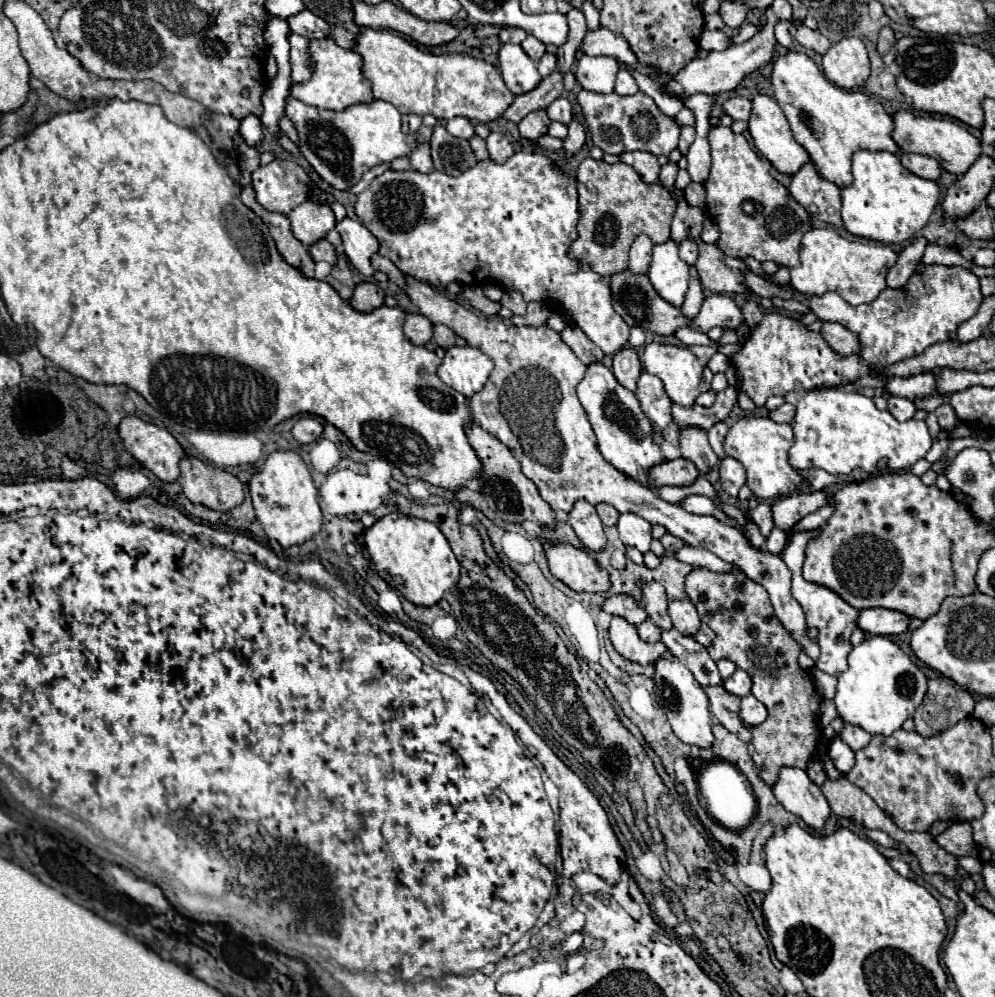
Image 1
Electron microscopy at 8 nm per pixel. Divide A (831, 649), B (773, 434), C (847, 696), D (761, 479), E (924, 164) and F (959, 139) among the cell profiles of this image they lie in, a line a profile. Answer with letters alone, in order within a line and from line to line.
A
B D
C
E
F

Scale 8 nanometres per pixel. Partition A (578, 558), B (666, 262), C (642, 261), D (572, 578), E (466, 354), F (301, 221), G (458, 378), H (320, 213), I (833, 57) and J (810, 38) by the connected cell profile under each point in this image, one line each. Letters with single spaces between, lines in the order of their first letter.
A D
B
C
E G
F H
I
J

